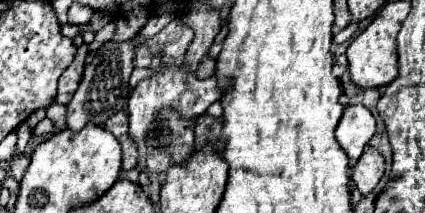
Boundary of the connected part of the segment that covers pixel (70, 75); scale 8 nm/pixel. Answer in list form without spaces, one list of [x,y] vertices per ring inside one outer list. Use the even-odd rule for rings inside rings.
[[[82,44],[78,48],[72,64],[64,70],[64,74],[62,74],[60,82],[58,82],[58,94],[56,94],[58,104],[66,106],[72,100],[72,96],[74,96],[74,92],[76,92],[80,80],[82,80],[82,74],[84,74],[84,58],[86,58],[86,54],[88,54],[88,46]]]

